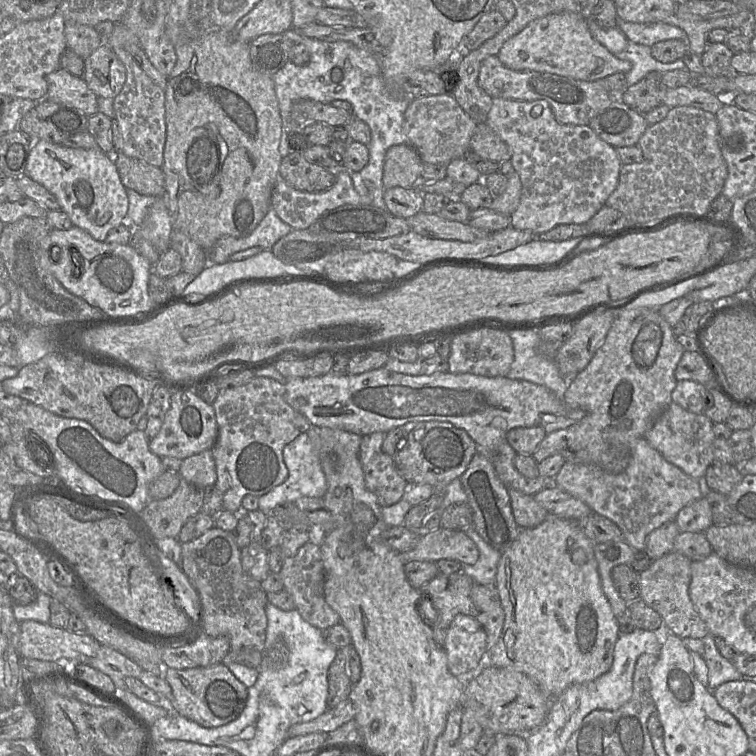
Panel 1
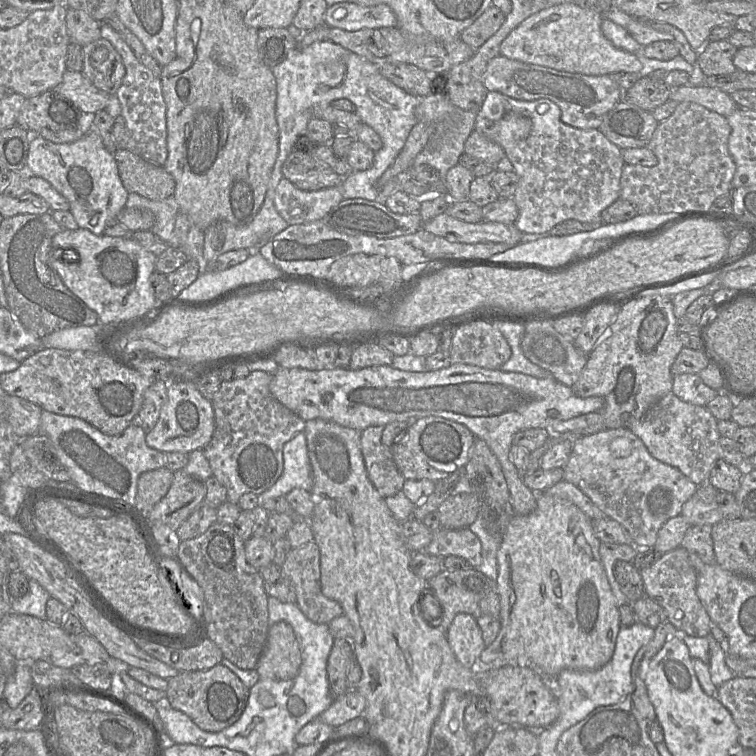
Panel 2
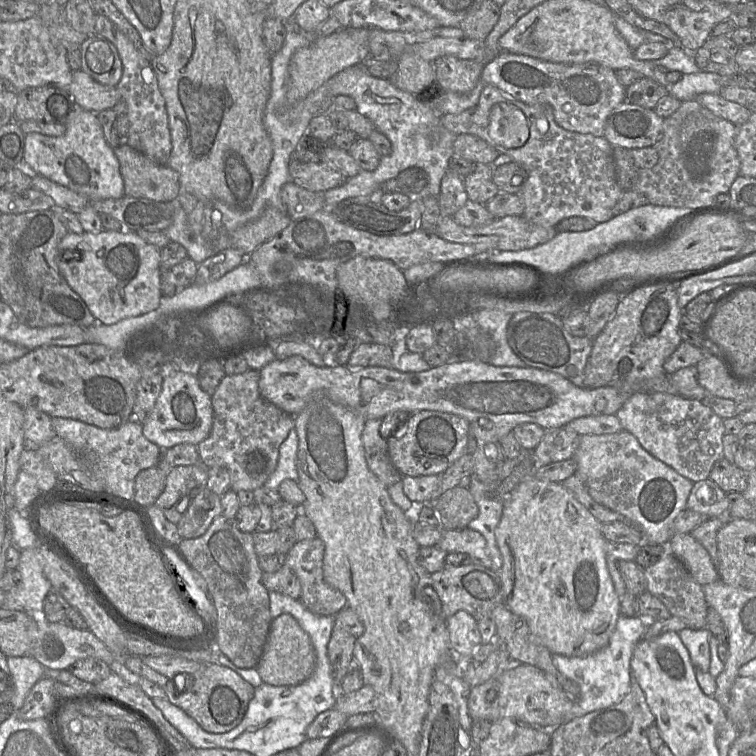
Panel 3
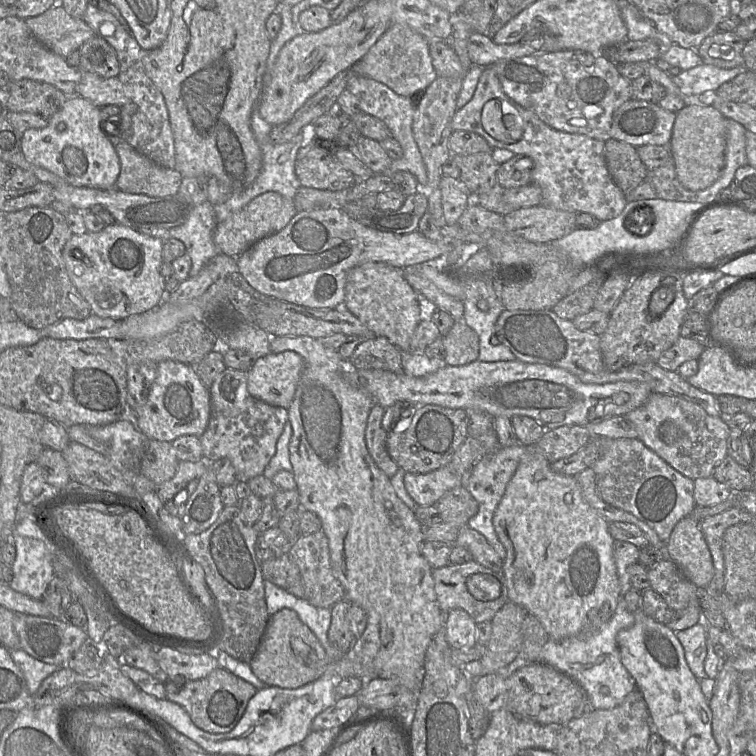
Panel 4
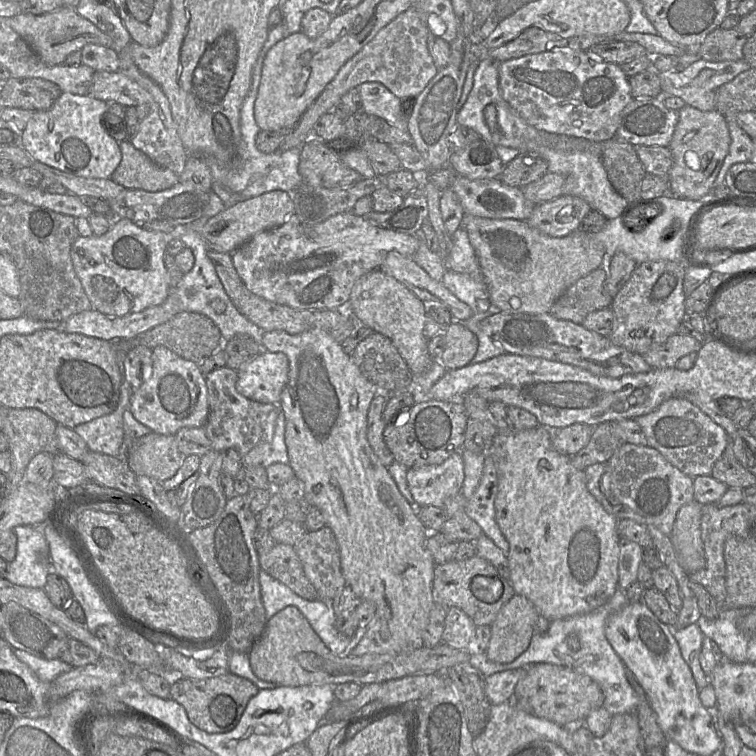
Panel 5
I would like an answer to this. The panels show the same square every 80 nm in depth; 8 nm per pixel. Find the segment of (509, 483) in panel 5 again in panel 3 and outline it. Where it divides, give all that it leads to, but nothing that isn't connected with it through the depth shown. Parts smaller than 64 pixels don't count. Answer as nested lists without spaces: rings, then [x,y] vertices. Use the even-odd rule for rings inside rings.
[[[528,475],[510,492],[504,505],[501,519],[495,529],[495,537],[498,548],[502,555],[503,563],[499,576],[503,586],[503,603],[515,615],[523,618],[535,641],[544,645],[552,654],[567,657],[583,657],[595,653],[607,646],[612,633],[615,630],[617,620],[620,616],[620,599],[617,596],[609,575],[606,558],[606,540],[601,533],[601,525],[586,508],[582,505],[566,487],[559,482],[540,480],[535,475]]]

